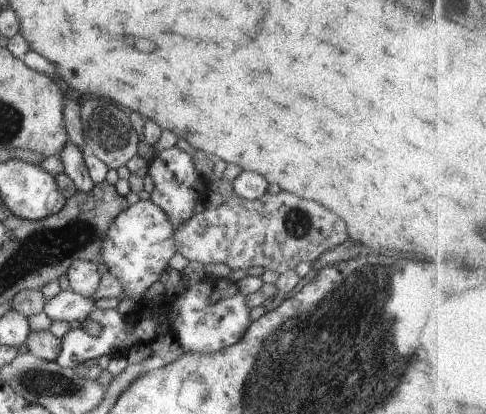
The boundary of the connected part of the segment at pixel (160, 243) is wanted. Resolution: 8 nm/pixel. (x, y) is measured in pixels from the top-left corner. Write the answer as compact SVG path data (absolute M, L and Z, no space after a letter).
M138 201L124 209L108 227L106 237L102 241L102 261L108 271L118 277L122 285L121 298L132 297L141 306L146 291L160 280L160 275L169 267L169 262L176 251L172 241L173 227L166 211L148 201Z

